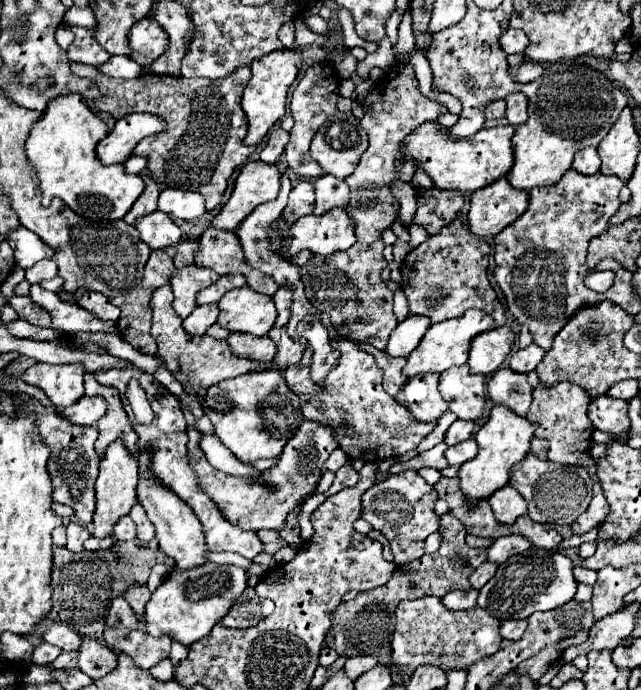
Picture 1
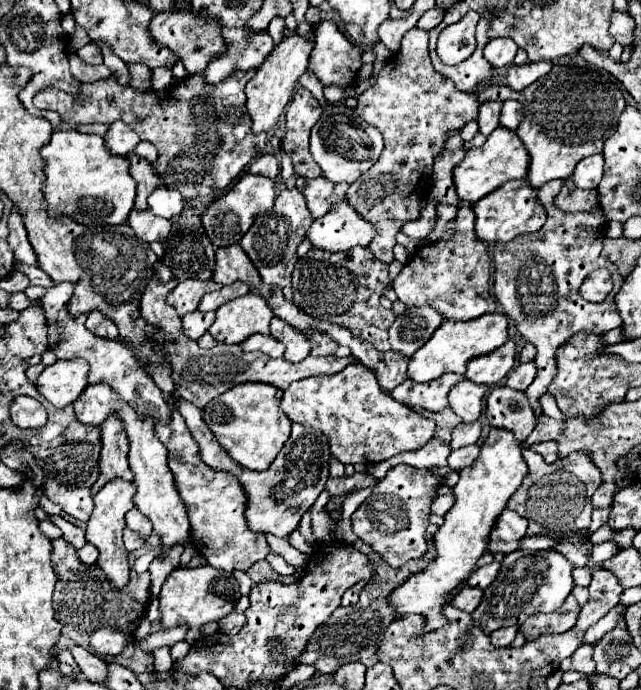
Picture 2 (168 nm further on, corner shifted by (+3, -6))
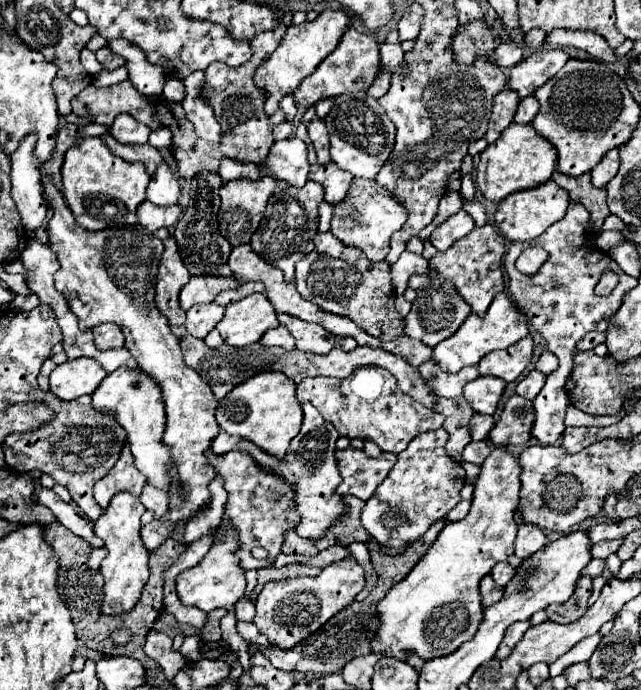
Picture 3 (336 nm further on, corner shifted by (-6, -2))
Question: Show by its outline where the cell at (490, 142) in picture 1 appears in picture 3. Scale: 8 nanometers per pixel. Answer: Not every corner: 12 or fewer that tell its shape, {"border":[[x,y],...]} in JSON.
{"border":[[511,124],[481,152],[475,186],[501,202],[541,186],[557,150]]}

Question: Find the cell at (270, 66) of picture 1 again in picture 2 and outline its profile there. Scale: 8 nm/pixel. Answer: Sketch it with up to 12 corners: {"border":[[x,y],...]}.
{"border":[[284,38],[246,84],[254,134],[278,124],[312,42]]}

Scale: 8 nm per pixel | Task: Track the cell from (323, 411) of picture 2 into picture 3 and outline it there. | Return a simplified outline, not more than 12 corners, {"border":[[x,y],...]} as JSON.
{"border":[[363,366],[343,380],[303,378],[311,402],[341,436],[405,450],[443,414]]}

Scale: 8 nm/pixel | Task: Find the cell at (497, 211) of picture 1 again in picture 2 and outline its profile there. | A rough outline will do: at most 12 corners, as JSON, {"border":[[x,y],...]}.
{"border":[[510,180],[480,198],[476,236],[492,244],[540,230],[536,190]]}

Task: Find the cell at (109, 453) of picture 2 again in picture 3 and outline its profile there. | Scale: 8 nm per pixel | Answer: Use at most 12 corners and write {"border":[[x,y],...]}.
{"border":[[125,446],[117,464],[95,484],[105,510],[119,492],[139,496],[145,482]]}

